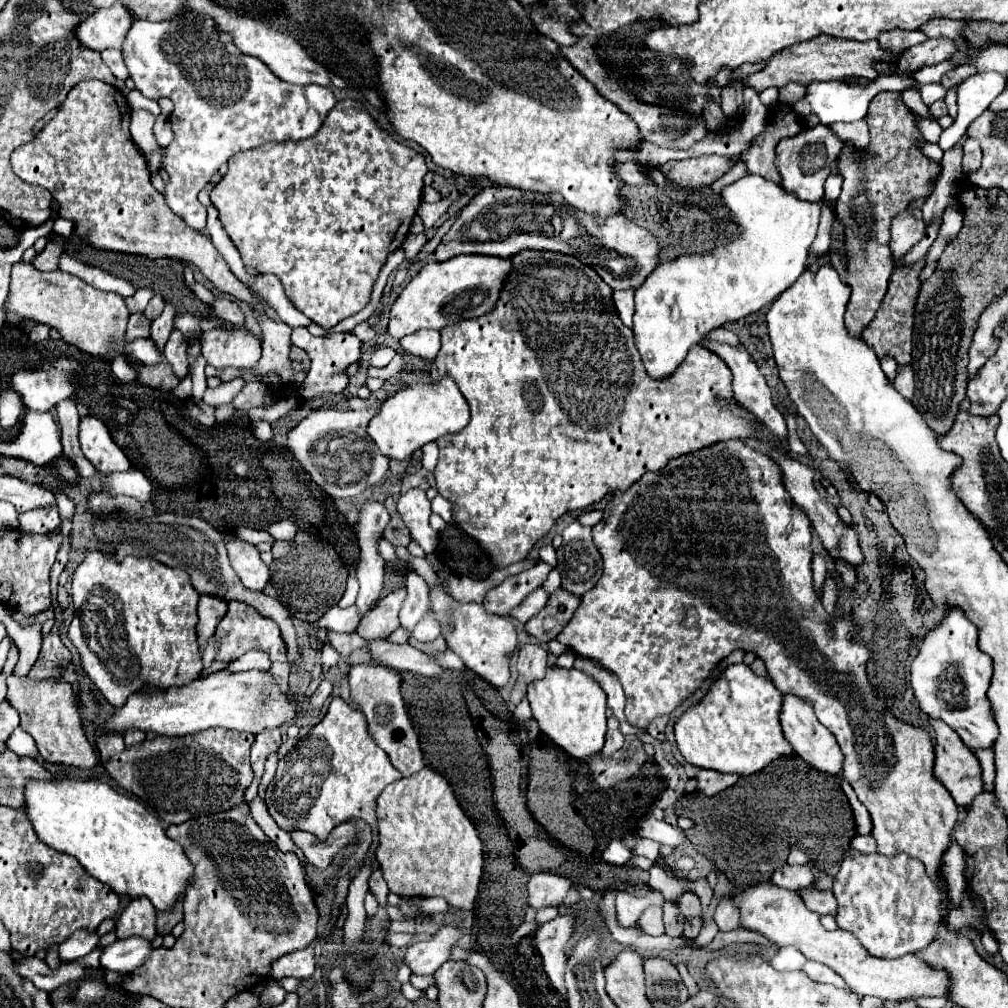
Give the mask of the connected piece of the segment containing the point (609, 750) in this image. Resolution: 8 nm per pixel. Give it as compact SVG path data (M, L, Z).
M615 717L607 719L607 737L605 737L605 745L597 755L613 755L617 749L621 749L623 745L623 733L619 731L619 721Z

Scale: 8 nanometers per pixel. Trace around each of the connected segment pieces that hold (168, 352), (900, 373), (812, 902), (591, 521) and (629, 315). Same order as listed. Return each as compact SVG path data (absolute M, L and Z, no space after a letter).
M175 329L169 335L169 341L167 341L163 353L165 353L165 359L169 361L169 365L171 365L171 369L173 369L173 373L175 373L177 379L183 379L187 375L189 363L187 363L187 353L185 351L187 351L185 337L181 335L181 331Z
M899 365L897 367L897 377L893 381L895 389L905 397L905 399L913 399L913 391L915 391L915 375L911 365Z
M813 883L809 887L801 887L799 891L805 899L805 905L809 905L809 909L815 909L815 913L819 915L827 915L827 913L835 915L837 901L833 897L833 891L821 891Z
M590 510L590 512L581 514L577 520L584 526L592 527L601 519L603 519L602 510Z
M613 291L615 293L615 307L619 317L627 327L633 325L633 313L635 313L635 303L633 303L633 291Z

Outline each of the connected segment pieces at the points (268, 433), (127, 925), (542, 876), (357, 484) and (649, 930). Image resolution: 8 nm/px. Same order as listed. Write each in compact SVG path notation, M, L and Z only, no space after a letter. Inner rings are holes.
M265 421L253 422L253 435L261 441L261 443L273 443L275 439L275 433L273 433L273 427Z
M147 897L131 899L117 921L117 937L127 939L133 935L139 935L139 937L151 941L157 933L155 913L157 911Z
M534 873L527 883L529 905L535 910L561 905L571 889L571 881L553 873Z
M379 407L373 409L363 409L363 411L339 411L339 409L315 409L311 411L295 429L291 429L287 433L289 445L287 449L291 451L291 455L299 461L299 465L303 467L305 473L311 475L311 481L323 489L325 493L329 493L333 499L353 499L359 493L363 493L369 487L377 487L383 483L387 469L389 469L389 461L387 457L383 457L377 449L377 445L367 437L365 427L367 427L367 419L371 419L377 413Z
M659 905L647 907L639 917L639 925L643 927L647 935L661 935L663 933L663 909Z

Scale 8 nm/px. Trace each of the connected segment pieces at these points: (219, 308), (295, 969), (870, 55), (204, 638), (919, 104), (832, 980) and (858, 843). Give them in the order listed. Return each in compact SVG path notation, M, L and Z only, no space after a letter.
M217 299L213 303L213 313L217 319L225 319L233 325L245 325L245 313L243 309L239 307L237 301L229 301L229 299Z
M315 941L301 951L287 953L287 957L281 957L271 965L271 979L277 981L283 977L309 979L313 973L315 973Z
M815 37L811 41L795 43L779 53L775 53L765 69L749 75L743 81L743 87L755 89L761 93L767 87L785 87L787 83L799 83L809 85L813 81L831 81L831 79L847 79L847 77L865 77L865 79L877 79L879 75L873 69L873 61L897 61L897 55L891 51L885 51L879 47L877 41L841 41L837 37Z
M201 595L199 599L199 623L197 623L197 639L199 639L199 649L205 651L207 641L215 635L217 623L225 617L227 611L227 603L223 603L223 599L219 597L211 597L211 595Z
M915 89L903 91L902 100L914 114L921 115L922 117L932 117L929 107L923 103L920 94Z
M807 961L807 963L803 965L803 971L805 971L811 979L819 981L821 985L835 985L835 987L847 991L847 993L855 993L850 987L848 987L847 983L845 983L845 981L833 971L833 969L827 969L825 965L819 965L819 963L813 963L813 961Z
M871 835L865 837L853 837L849 843L851 849L859 851L859 853L875 853L875 839Z

